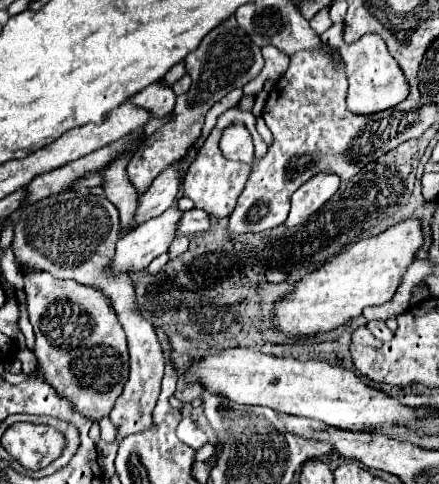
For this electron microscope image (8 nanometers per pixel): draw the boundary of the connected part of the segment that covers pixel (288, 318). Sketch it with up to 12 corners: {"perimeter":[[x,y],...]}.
{"perimeter":[[417,217],[361,239],[273,311],[289,335],[391,301],[423,247]]}

